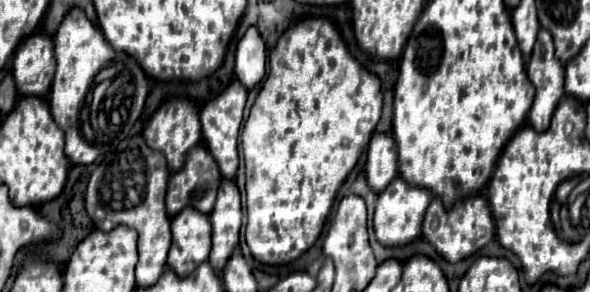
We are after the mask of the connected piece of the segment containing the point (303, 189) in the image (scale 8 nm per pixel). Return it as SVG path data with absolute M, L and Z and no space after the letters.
M321 17L291 25L269 55L269 75L251 107L241 133L247 169L245 241L253 257L267 265L285 265L305 253L321 235L335 195L365 151L381 117L381 85L347 51L339 31Z

